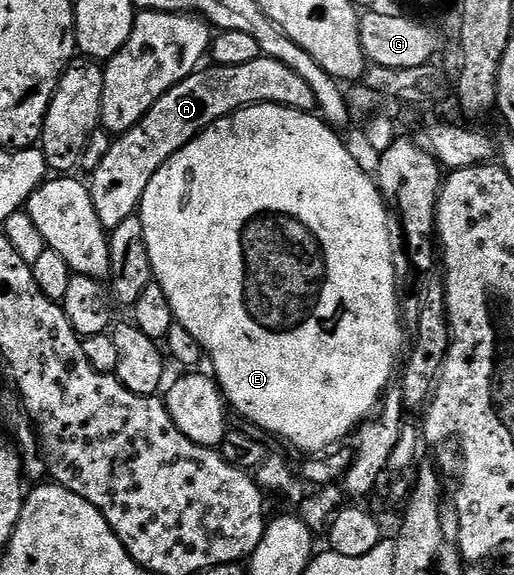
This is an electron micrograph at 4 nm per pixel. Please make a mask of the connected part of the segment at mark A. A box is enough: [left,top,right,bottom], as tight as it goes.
[91,56,316,231]

